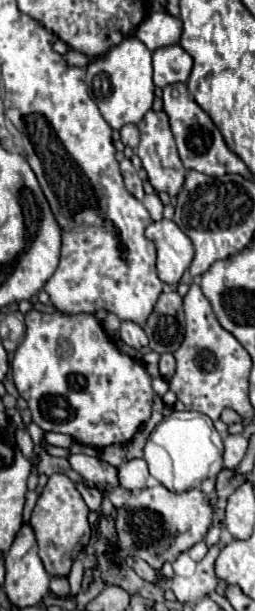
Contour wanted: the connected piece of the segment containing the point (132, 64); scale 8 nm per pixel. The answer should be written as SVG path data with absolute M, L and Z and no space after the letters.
M125 37L121 45L115 45L101 57L93 57L87 65L87 83L93 93L91 97L97 103L103 119L113 129L121 129L127 123L139 123L151 109L155 89L151 77L151 51L137 37Z

